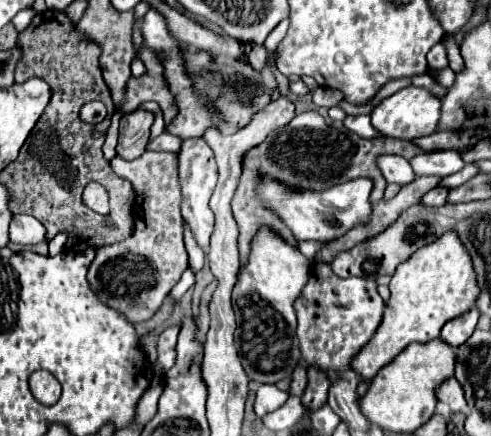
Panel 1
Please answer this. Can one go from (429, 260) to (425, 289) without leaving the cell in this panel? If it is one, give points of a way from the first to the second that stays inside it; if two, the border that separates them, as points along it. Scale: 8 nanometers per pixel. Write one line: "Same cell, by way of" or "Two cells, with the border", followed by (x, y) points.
Same cell, by way of (429, 274)

